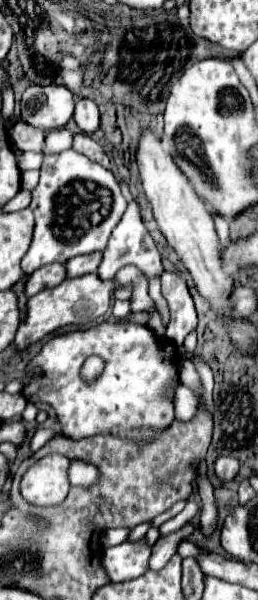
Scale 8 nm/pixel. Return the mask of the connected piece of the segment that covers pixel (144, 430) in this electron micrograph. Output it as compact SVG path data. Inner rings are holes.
M101 323L87 331L73 331L59 335L43 347L43 351L29 363L27 371L35 367L41 367L43 375L29 379L29 383L23 387L23 397L31 403L51 405L61 423L63 433L75 441L89 435L105 435L105 433L131 435L133 439L147 439L151 433L157 433L159 429L167 429L175 419L173 403L167 397L171 381L173 377L177 377L175 347L171 343L159 345L153 331L149 331L147 325ZM91 355L101 357L105 361L105 369L93 383L87 383L85 379L81 379L81 365Z

